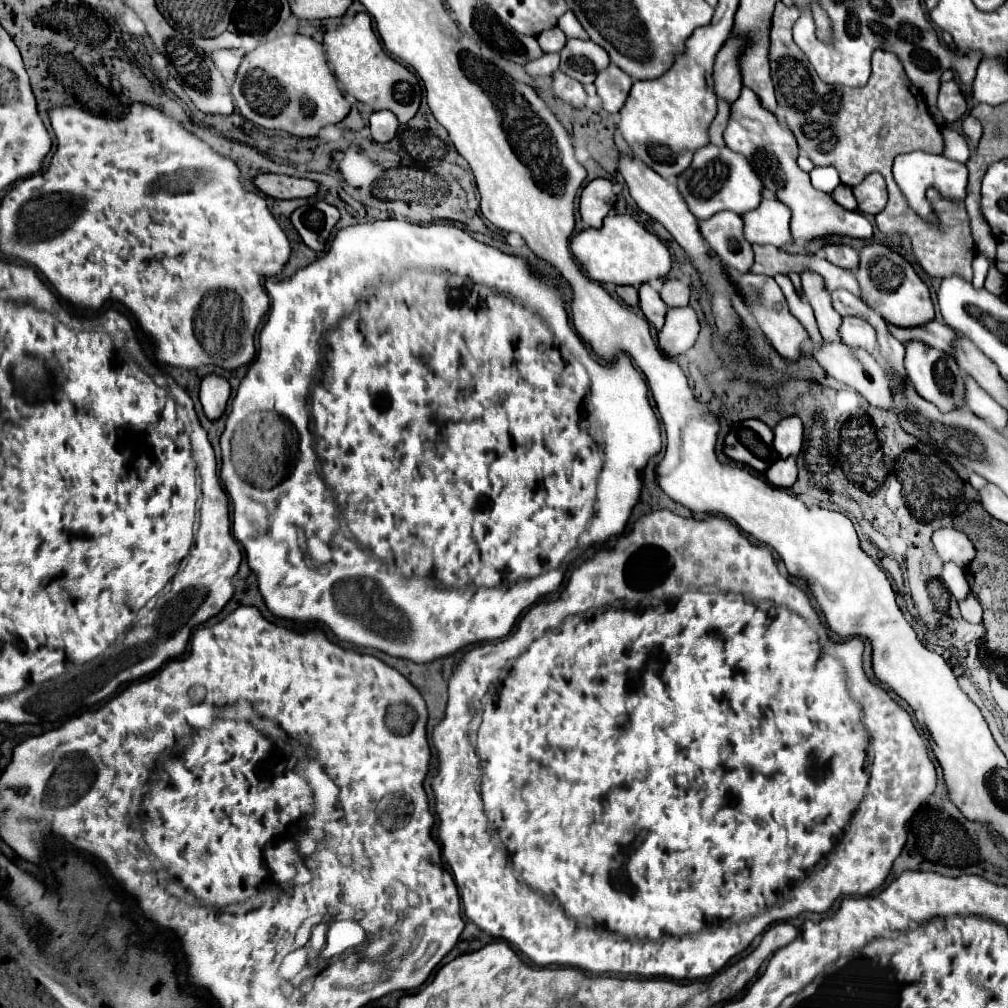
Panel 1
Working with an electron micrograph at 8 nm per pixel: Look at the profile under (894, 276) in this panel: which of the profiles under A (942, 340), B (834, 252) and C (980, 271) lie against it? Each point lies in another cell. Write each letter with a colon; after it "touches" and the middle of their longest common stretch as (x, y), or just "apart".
A: touches (909, 328)
B: touches (858, 263)
C: apart

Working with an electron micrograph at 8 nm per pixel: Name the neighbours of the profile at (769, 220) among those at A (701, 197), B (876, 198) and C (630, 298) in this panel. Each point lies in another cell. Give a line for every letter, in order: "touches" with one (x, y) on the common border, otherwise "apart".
A: touches (751, 209)
B: apart
C: apart

